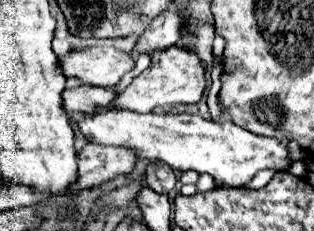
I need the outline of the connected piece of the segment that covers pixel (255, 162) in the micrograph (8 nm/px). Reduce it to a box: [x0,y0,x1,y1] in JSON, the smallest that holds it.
[77,110,291,186]

